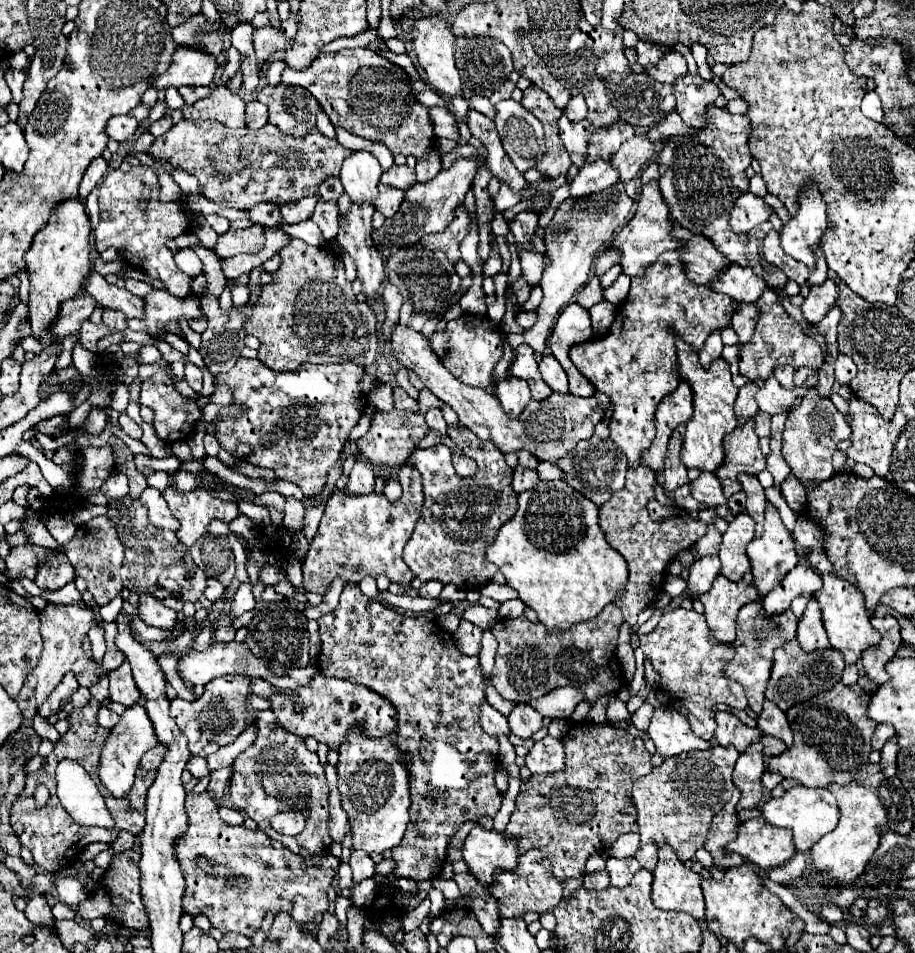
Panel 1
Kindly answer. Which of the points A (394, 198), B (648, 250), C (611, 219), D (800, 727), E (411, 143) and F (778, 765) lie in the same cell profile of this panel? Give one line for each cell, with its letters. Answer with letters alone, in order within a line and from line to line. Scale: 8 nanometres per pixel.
A
B
C
D F
E

